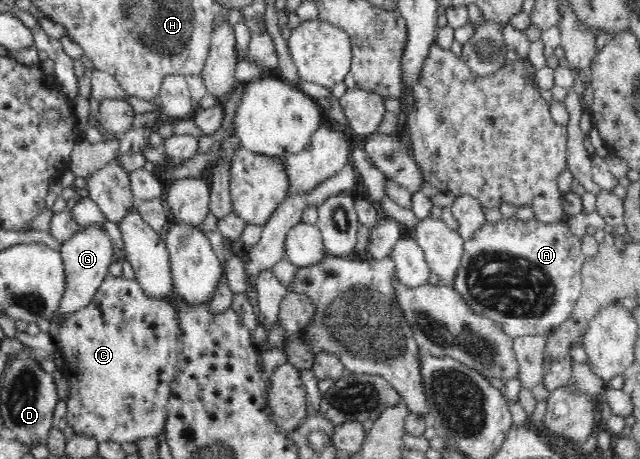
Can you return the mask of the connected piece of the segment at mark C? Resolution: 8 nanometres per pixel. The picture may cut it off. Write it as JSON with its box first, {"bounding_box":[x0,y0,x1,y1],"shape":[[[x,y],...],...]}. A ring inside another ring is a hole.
{"bounding_box":[56,275,181,443],"shape":[[[112,275],[106,276],[94,299],[83,307],[81,310],[75,311],[68,315],[68,318],[62,319],[60,329],[58,329],[56,337],[56,345],[61,355],[64,355],[68,361],[68,369],[70,369],[70,377],[74,375],[78,379],[78,387],[70,387],[70,399],[68,399],[68,415],[67,421],[72,427],[76,435],[87,435],[93,437],[98,443],[102,441],[115,441],[116,443],[130,443],[137,439],[149,438],[150,436],[158,436],[163,431],[166,418],[168,418],[168,403],[170,395],[172,394],[172,380],[177,373],[177,363],[181,351],[181,328],[180,318],[177,315],[177,308],[175,303],[170,302],[168,298],[164,299],[162,296],[150,296],[146,294],[144,288],[141,287],[135,279],[127,280],[124,276],[114,277]]]}

